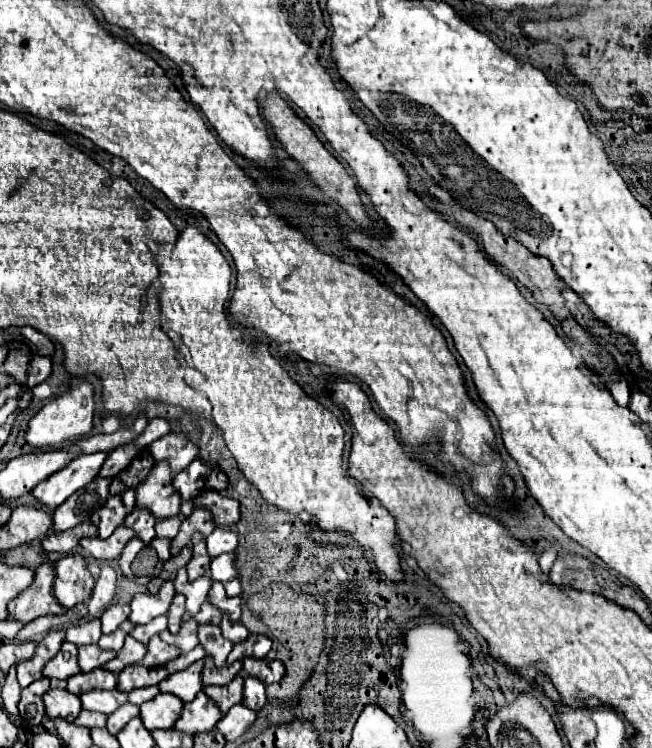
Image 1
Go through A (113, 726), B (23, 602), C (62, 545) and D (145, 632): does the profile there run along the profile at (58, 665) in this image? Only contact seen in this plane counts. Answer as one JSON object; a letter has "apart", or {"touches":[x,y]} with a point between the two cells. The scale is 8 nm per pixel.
{"A":"apart","B":"apart","C":"apart","D":"apart"}

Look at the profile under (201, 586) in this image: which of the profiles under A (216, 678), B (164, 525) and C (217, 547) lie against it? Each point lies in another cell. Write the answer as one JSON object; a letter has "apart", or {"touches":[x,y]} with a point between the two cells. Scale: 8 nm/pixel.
{"A":"apart","B":"apart","C":"apart"}

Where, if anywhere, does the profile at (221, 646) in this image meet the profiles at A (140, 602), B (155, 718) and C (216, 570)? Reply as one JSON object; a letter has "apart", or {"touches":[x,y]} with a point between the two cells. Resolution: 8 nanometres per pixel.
{"A":"apart","B":"apart","C":"apart"}

